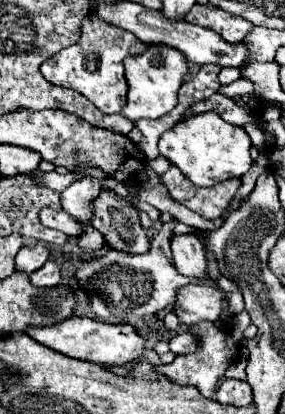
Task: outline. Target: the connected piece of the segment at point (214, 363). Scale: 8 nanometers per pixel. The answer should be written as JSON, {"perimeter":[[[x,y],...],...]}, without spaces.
{"perimeter":[[[209,320],[197,322],[193,326],[187,326],[187,332],[197,336],[197,350],[193,354],[179,354],[179,356],[175,356],[175,360],[171,364],[161,364],[157,370],[161,374],[165,374],[173,382],[195,384],[205,398],[212,398],[213,392],[217,388],[217,382],[223,378],[223,374],[229,368],[229,364],[233,364],[237,360],[241,342],[237,344],[233,340],[231,330],[225,332],[223,328],[217,328],[215,322],[209,322]]]}

